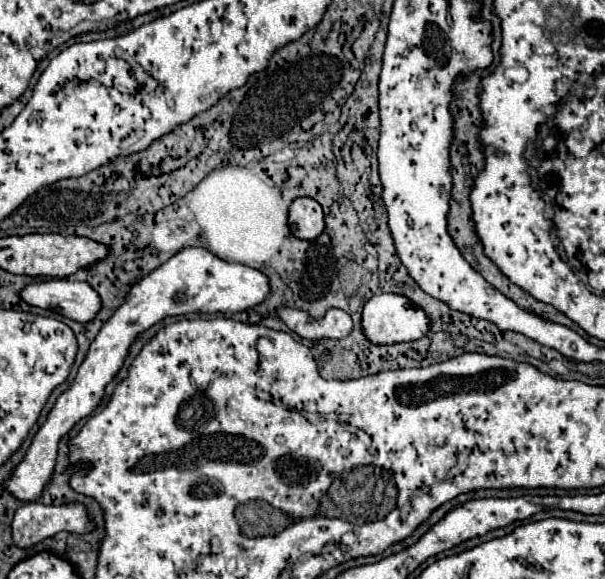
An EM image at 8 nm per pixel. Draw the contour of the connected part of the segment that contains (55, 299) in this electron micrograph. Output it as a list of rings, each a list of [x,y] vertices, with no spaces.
[[[69,278],[29,284],[19,292],[19,298],[37,308],[57,310],[61,316],[75,322],[93,320],[101,308],[97,292],[87,282],[75,282]]]

